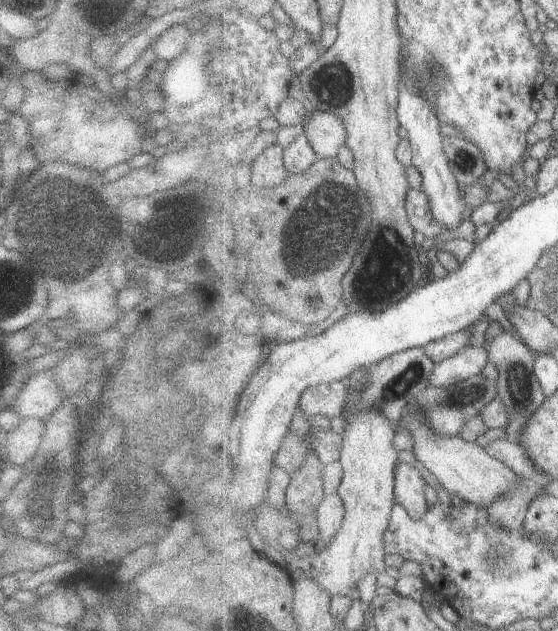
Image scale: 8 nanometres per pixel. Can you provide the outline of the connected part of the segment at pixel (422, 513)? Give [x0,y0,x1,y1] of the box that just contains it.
[396,461,430,520]

